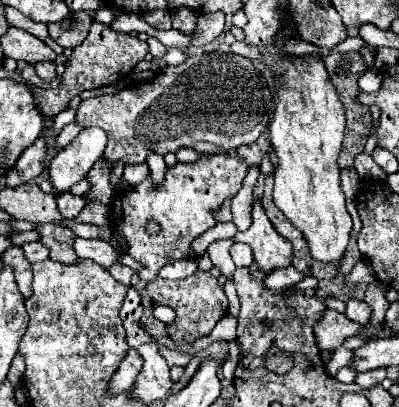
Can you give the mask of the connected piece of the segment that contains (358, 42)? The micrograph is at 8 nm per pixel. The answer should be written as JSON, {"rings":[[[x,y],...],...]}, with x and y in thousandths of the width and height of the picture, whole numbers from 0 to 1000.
{"rings":[[[902,88],[895,91],[870,91],[855,108],[847,108],[835,118],[837,128],[877,128],[900,125],[910,113],[922,113],[927,120],[932,115],[920,108]]]}

